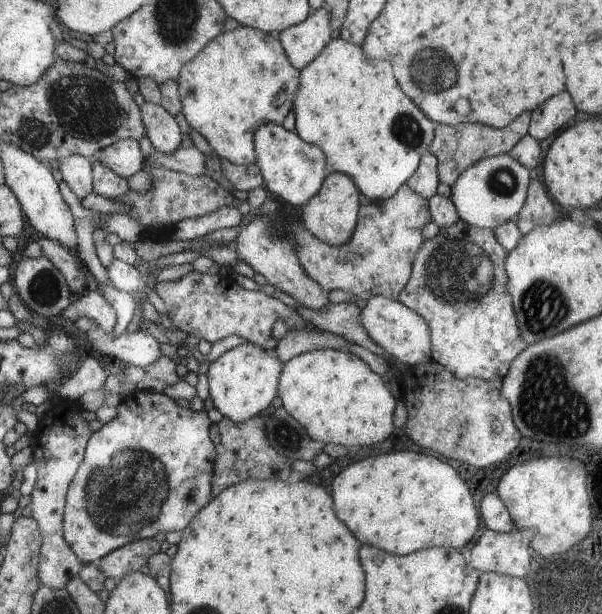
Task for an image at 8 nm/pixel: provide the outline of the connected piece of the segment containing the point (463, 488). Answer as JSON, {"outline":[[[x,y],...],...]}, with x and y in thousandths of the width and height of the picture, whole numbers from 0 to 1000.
{"outline":[[[686,733],[586,752],[550,785],[550,803],[558,840],[600,873],[600,886],[643,901],[674,906],[726,889],[766,896],[799,857],[786,808],[759,765]]]}

